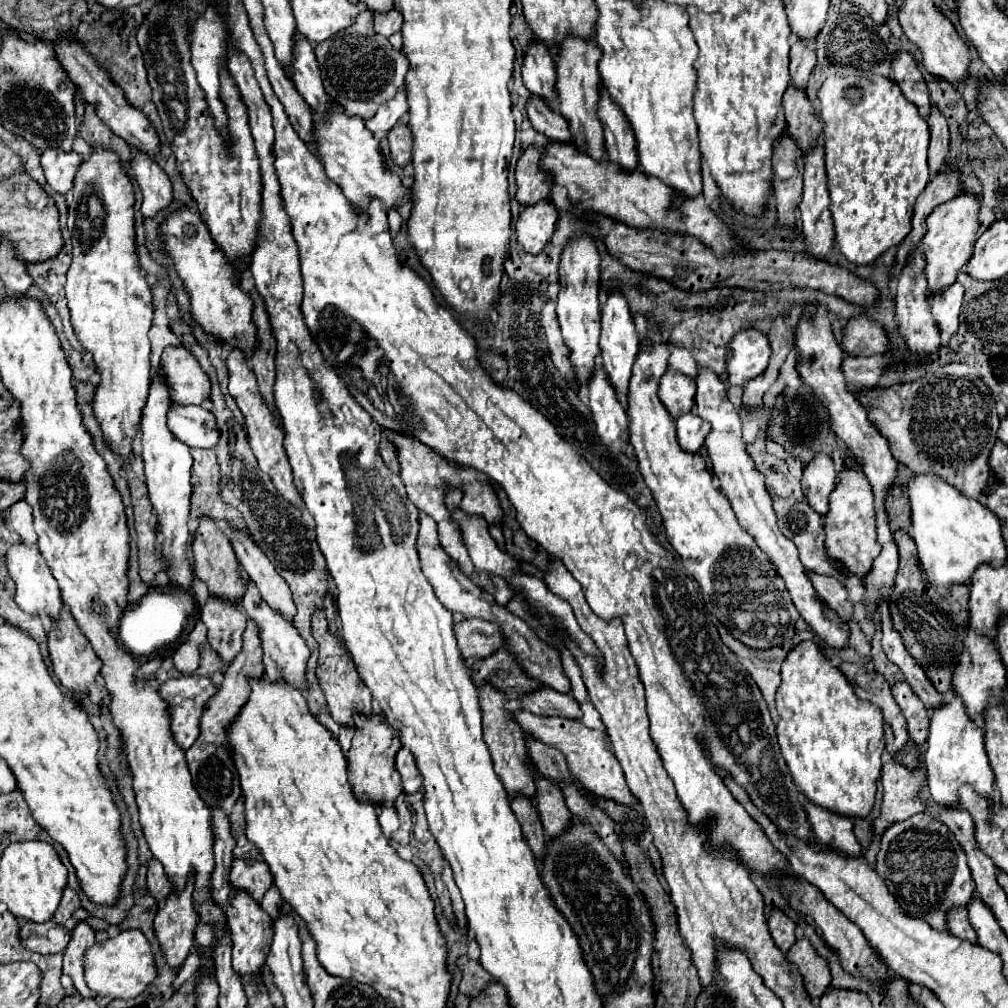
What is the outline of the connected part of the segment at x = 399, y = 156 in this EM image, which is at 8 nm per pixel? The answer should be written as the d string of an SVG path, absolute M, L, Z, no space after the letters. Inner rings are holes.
M398 123L388 133L390 143L390 157L396 167L404 167L410 163L410 149L412 149L412 133L404 123Z

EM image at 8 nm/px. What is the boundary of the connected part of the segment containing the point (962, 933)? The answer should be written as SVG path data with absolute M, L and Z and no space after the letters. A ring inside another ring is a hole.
M958 907L956 911L952 911L952 915L948 915L948 921L950 921L950 933L952 935L956 935L960 939L966 939L970 943L976 943L976 931L968 923L966 907Z

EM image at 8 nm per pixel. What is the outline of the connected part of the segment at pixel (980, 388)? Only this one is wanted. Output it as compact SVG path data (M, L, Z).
M926 375L924 379L894 385L882 391L862 391L860 403L870 403L870 421L878 427L882 437L888 439L892 457L906 467L898 465L898 477L888 493L886 511L892 533L912 529L908 481L914 473L934 473L946 483L954 485L968 499L980 499L990 487L988 457L996 443L1000 419L996 401L982 379L968 377L938 377Z

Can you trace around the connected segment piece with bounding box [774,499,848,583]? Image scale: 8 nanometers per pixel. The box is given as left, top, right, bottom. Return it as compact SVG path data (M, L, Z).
M774 499L774 511L778 515L778 525L782 529L782 533L794 541L794 545L798 547L800 553L800 561L806 567L806 571L814 571L818 575L828 575L834 579L840 579L842 583L846 583L848 575L840 569L840 565L826 553L824 547L824 525L822 525L822 517L816 515L816 511L806 503L798 503L792 499Z

